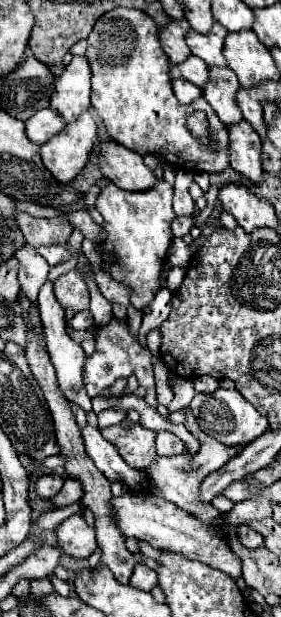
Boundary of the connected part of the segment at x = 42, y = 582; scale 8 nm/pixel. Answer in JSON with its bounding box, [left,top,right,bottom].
[30,578,54,601]

